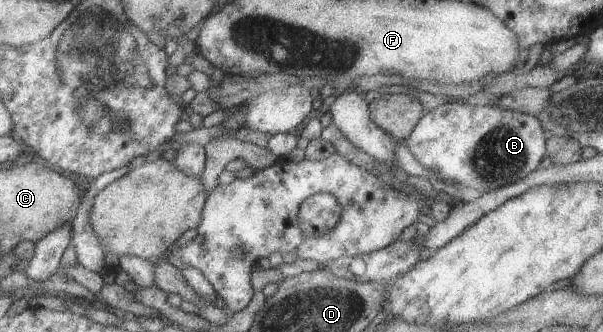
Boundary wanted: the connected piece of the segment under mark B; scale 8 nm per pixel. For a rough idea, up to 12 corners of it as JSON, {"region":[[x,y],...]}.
{"region":[[456,101],[404,143],[448,189],[486,193],[539,168],[530,114]]}

